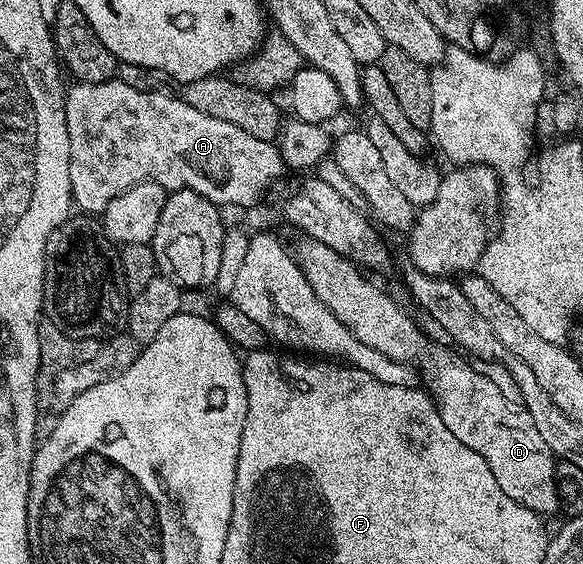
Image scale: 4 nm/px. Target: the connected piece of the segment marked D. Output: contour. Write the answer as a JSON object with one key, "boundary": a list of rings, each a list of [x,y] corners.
{"boundary":[[[303,237],[300,240],[299,248],[294,248],[293,251],[295,258],[299,261],[299,268],[305,273],[313,293],[317,293],[320,301],[335,314],[337,321],[344,323],[353,333],[353,337],[369,345],[369,349],[377,349],[377,353],[385,353],[385,357],[398,363],[417,365],[422,373],[422,382],[423,379],[427,382],[426,390],[430,398],[434,399],[436,408],[441,413],[441,421],[449,429],[451,438],[461,441],[461,445],[469,445],[473,453],[481,453],[481,457],[485,457],[489,469],[493,469],[493,477],[497,477],[497,485],[501,485],[501,489],[505,489],[505,493],[509,493],[513,501],[525,505],[525,509],[541,517],[548,517],[547,515],[553,514],[555,510],[558,512],[561,504],[555,484],[557,460],[555,454],[549,449],[549,445],[545,445],[545,440],[541,438],[541,429],[533,425],[533,417],[529,417],[522,402],[515,400],[514,403],[485,372],[478,371],[475,368],[478,366],[468,361],[462,354],[454,350],[446,351],[443,347],[430,347],[426,337],[419,332],[418,325],[399,308],[394,297],[386,295],[377,284],[370,283],[363,276],[366,274],[347,256],[338,255],[336,251],[329,249],[329,245],[316,239]]]}

